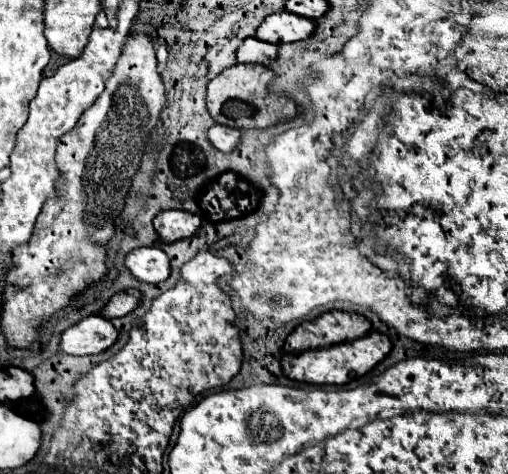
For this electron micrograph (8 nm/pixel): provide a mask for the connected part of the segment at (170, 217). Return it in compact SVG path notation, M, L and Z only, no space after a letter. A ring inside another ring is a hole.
M166 209L154 217L154 229L162 243L172 243L178 239L190 237L202 225L200 217L180 211L180 209Z

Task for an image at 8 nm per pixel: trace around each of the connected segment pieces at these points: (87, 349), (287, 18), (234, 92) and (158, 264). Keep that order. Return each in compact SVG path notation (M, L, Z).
M98 315L84 317L60 335L60 351L68 355L94 355L108 349L118 333L108 319Z
M282 11L282 13L272 13L268 15L260 27L256 29L256 39L266 41L266 43L292 43L292 41L302 41L308 39L314 31L314 21L298 17L294 13Z
M234 65L224 69L218 77L214 77L206 89L206 107L212 119L220 125L234 129L262 129L276 125L278 121L290 119L296 115L296 105L284 97L276 97L266 91L266 85L274 73L262 65Z
M138 247L132 249L124 259L126 269L146 283L160 283L170 275L170 263L160 247Z

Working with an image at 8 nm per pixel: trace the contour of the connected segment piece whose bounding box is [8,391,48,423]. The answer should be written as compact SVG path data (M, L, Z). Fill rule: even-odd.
M34 391L34 395L28 397L28 399L20 399L20 401L14 401L14 403L8 403L8 407L14 409L14 411L18 411L22 417L32 419L32 421L36 421L36 423L42 423L42 421L46 419L46 415L48 415L48 409L44 407L44 403L42 403L42 399L36 395L36 391Z

